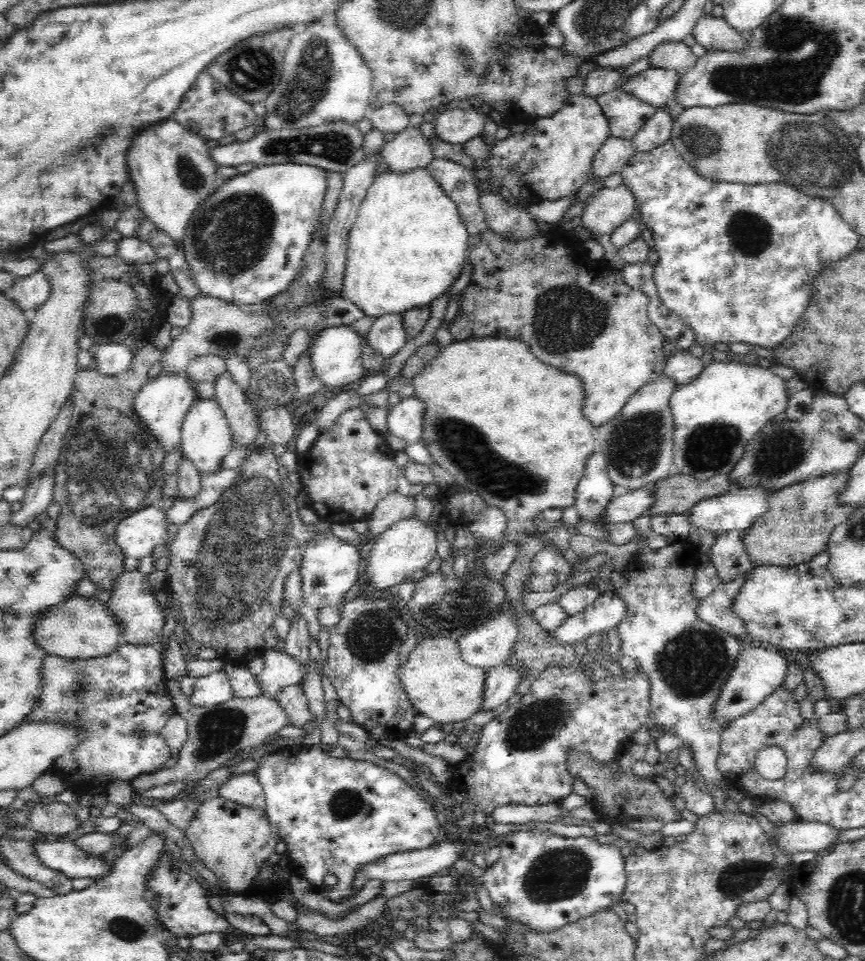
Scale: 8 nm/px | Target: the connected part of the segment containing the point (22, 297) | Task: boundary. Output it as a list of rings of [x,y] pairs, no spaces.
[[[38,272],[14,280],[7,295],[22,309],[36,309],[50,296],[50,281]]]

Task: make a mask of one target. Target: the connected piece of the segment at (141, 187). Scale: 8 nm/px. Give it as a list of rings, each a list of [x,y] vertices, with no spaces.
[[[166,119],[152,127],[143,128],[133,138],[128,165],[137,207],[180,247],[193,210],[223,183],[216,173],[218,165],[210,157],[206,140],[188,132],[176,120]]]

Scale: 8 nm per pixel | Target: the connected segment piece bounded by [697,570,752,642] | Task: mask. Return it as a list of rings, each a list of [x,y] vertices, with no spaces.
[[[750,570],[736,576],[734,580],[721,582],[714,588],[714,592],[701,599],[697,606],[697,615],[702,622],[729,633],[738,640],[748,640],[748,642],[752,639],[746,635],[741,617],[733,612],[733,600],[740,592],[745,580],[748,579],[749,572]]]

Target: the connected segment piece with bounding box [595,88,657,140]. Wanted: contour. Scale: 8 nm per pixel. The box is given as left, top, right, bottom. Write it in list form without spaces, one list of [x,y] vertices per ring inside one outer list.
[[[622,88],[611,89],[610,92],[595,98],[609,120],[610,136],[631,138],[654,116],[657,108],[638,100]]]

